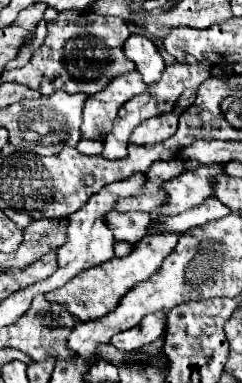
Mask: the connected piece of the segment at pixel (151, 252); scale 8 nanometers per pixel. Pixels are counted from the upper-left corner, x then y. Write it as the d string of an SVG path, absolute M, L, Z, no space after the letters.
M148 234L144 240L140 240L132 254L128 254L126 258L114 258L98 268L90 268L86 272L80 272L74 280L70 280L70 284L62 286L60 290L50 292L46 298L50 302L62 304L72 316L78 316L82 322L86 320L94 320L96 316L104 316L106 312L114 310L118 306L118 300L138 282L148 280L154 272L158 272L162 260L172 252L174 244L176 244L178 234Z

